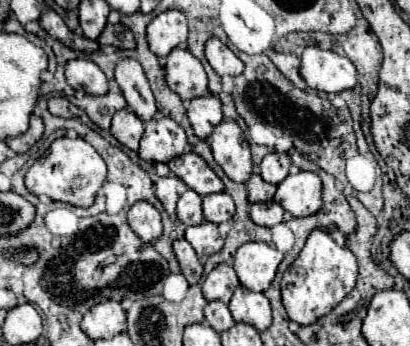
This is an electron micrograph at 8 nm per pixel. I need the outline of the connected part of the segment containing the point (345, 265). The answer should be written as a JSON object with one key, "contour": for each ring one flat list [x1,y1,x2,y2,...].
{"contour":[[313,229,305,247,281,279,281,299,289,319,299,325,315,323,355,287,357,275,359,271,355,255,347,247,337,245,327,229]]}

